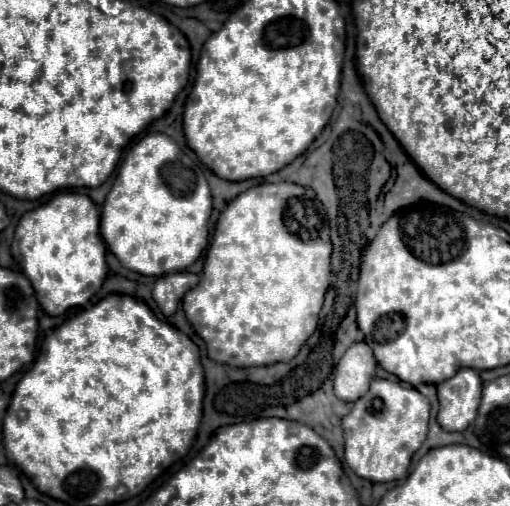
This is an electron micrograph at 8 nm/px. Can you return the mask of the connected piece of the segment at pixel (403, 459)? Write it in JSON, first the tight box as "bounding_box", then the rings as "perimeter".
{"bounding_box":[342,379,430,483],"perimeter":[[[374,379],[370,383],[370,391],[354,403],[354,411],[342,419],[346,441],[344,459],[348,467],[358,477],[370,479],[374,483],[406,479],[410,459],[420,449],[428,433],[430,409],[426,401],[428,399],[414,387],[404,387],[388,379]]]}

